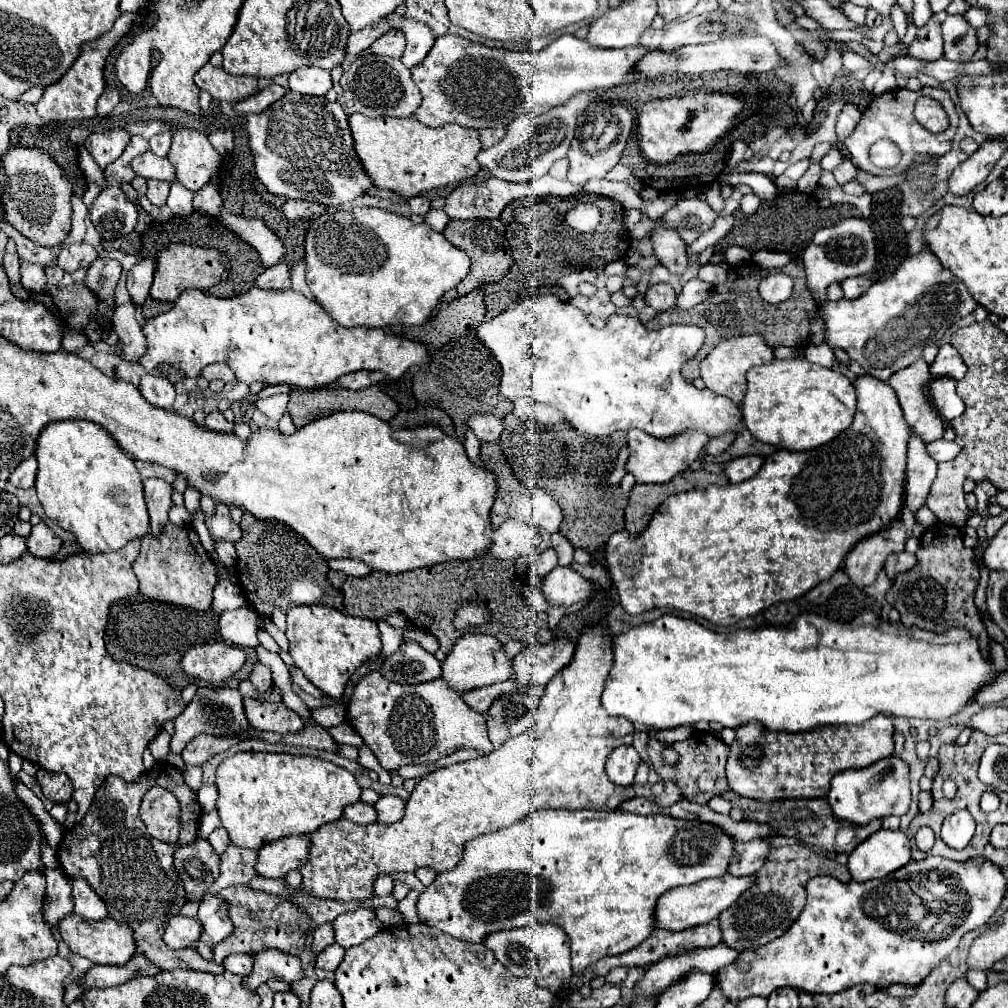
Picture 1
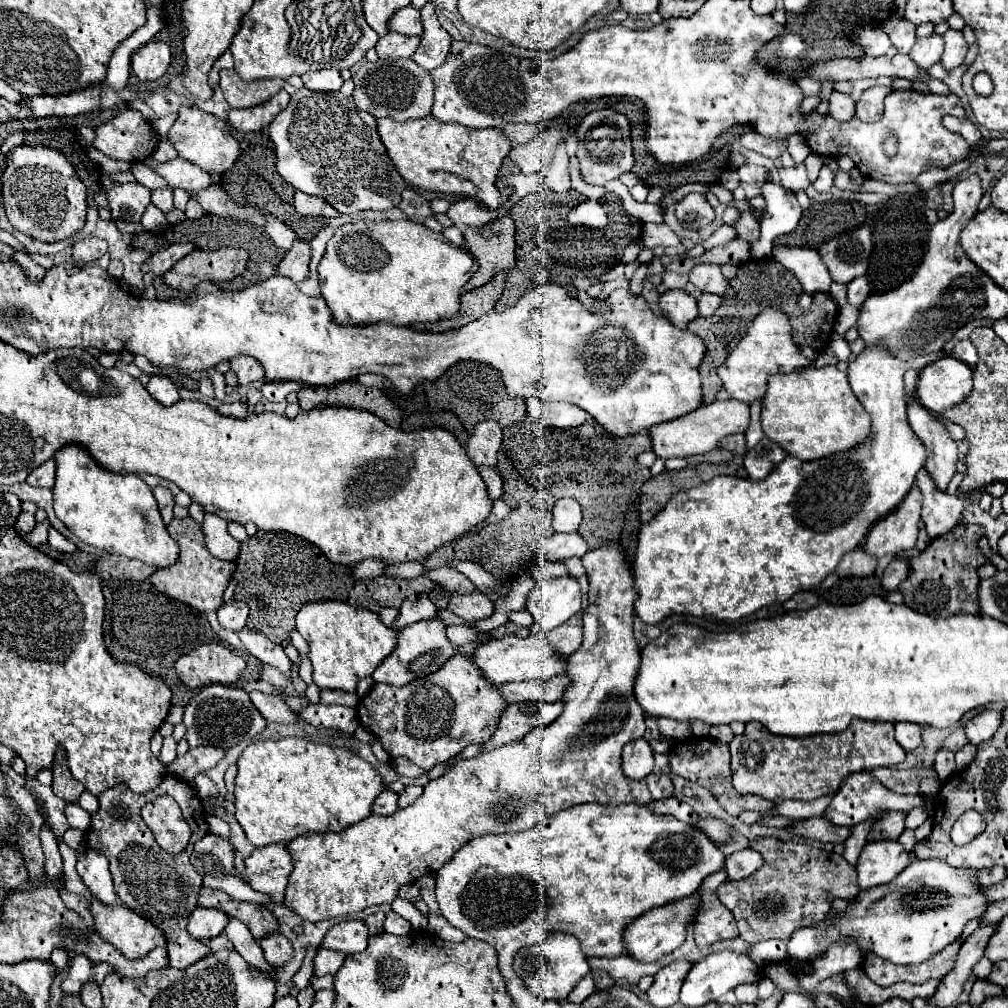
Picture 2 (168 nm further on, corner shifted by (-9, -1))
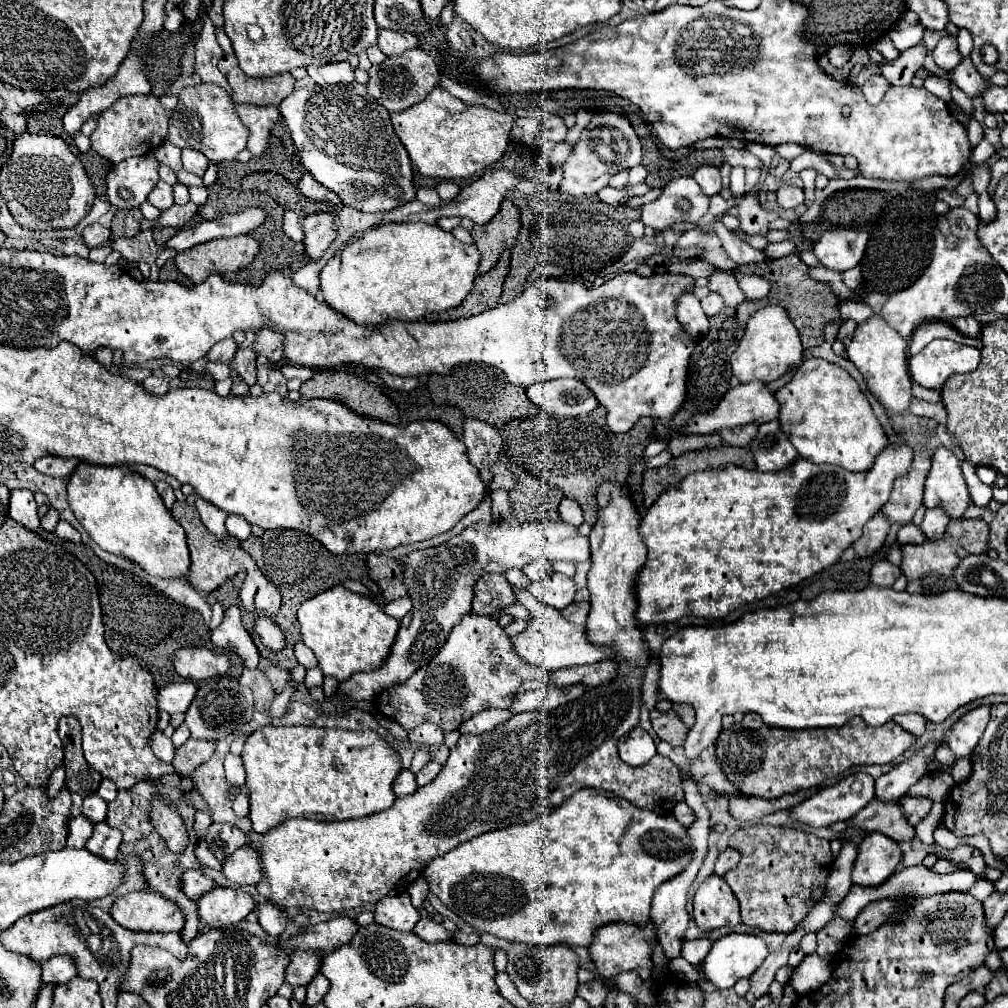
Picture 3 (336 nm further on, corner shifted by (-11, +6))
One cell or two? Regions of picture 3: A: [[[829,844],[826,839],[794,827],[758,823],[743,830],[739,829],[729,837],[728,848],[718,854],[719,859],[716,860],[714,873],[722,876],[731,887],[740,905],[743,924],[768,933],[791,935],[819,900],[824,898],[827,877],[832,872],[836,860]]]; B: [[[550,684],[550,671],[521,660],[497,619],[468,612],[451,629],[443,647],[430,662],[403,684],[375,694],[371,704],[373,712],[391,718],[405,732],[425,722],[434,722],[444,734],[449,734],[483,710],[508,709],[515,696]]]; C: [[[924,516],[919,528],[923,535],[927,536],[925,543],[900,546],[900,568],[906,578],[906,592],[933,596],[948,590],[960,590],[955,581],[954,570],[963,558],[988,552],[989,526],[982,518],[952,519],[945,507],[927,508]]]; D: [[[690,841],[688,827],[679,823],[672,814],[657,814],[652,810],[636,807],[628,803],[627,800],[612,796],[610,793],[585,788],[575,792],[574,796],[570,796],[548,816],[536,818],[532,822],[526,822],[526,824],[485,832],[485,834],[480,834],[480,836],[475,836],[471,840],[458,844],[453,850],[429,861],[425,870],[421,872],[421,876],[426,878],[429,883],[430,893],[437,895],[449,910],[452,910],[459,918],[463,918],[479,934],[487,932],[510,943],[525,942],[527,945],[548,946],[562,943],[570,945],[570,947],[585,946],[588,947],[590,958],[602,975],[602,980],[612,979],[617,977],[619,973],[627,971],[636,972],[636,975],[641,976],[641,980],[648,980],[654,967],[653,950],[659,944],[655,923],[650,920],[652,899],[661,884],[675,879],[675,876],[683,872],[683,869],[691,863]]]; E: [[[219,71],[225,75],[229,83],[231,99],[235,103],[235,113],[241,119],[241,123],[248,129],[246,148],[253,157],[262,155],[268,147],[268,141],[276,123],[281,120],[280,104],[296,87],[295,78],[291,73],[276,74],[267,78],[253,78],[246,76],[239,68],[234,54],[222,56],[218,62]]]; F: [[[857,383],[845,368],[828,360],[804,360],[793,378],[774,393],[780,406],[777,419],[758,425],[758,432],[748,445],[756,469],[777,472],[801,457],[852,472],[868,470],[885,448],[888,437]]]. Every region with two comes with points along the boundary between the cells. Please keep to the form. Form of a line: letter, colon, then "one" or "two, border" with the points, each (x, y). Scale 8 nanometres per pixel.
A: two, border (728, 847), (733, 847), (739, 852), (739, 861), (722, 876)
B: one
C: two, border (952, 519), (941, 537), (927, 539)
D: two, border (649, 920), (644, 924), (623, 921), (607, 923), (594, 932), (588, 947)
E: two, border (235, 103), (251, 103), (253, 105), (273, 104), (279, 107)
F: two, border (777, 419), (779, 427), (800, 456)

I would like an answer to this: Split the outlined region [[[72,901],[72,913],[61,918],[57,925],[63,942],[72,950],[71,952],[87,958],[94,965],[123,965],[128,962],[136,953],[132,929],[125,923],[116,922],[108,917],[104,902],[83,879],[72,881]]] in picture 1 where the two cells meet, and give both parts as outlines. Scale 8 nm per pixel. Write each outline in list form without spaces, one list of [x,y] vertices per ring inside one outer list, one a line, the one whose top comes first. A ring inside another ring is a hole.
[[[85,880],[72,881],[73,914],[85,921],[105,921],[108,917],[107,908],[94,890],[91,890]]]
[[[70,913],[59,920],[57,929],[73,954],[87,958],[94,965],[123,965],[136,953],[132,929],[109,917],[105,921],[85,921]]]

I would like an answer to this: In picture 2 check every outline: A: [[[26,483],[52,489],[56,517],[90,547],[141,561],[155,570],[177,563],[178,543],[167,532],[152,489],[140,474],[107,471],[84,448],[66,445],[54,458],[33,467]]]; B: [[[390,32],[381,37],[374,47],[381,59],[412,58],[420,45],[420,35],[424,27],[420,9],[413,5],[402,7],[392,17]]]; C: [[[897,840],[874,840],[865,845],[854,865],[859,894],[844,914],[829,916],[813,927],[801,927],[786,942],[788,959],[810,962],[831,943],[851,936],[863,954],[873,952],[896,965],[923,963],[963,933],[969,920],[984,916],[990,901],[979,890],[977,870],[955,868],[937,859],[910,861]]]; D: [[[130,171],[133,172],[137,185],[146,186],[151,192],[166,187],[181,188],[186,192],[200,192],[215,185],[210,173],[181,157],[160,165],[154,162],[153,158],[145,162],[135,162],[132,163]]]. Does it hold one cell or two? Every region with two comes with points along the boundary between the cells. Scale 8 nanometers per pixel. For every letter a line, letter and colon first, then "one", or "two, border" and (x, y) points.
A: two, border (54, 457), (56, 469), (52, 488)
B: two, border (390, 32), (394, 31), (419, 36)
C: two, border (912, 862), (888, 882), (860, 890)
D: two, border (144, 163), (154, 169), (169, 186)

